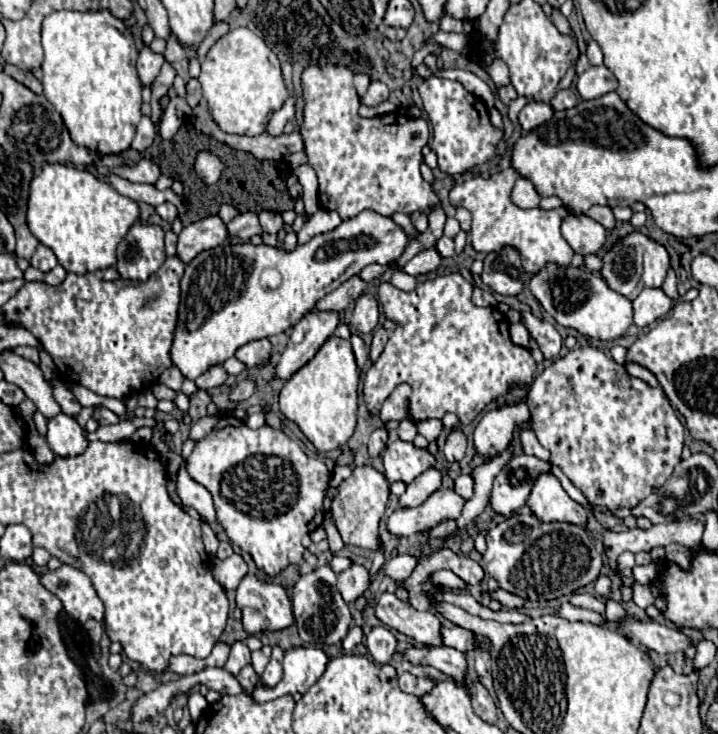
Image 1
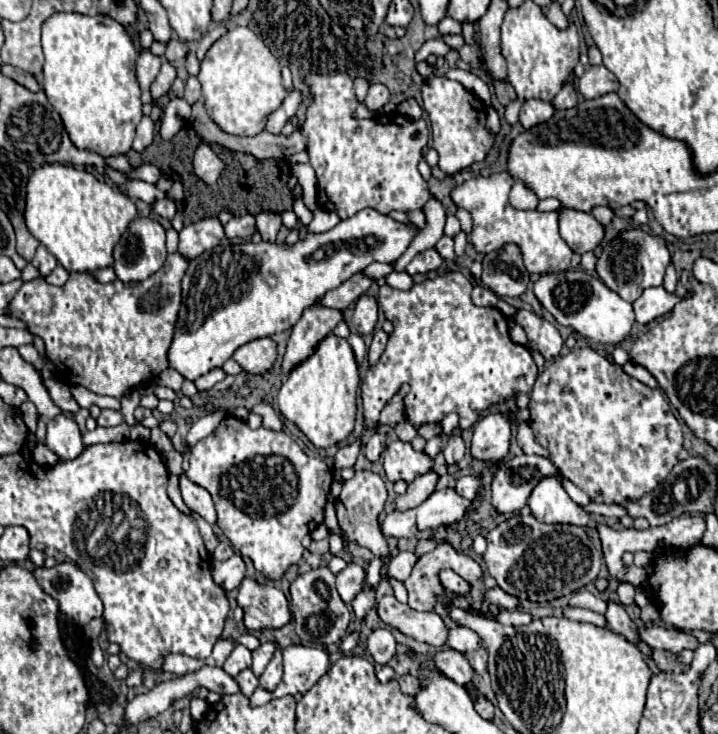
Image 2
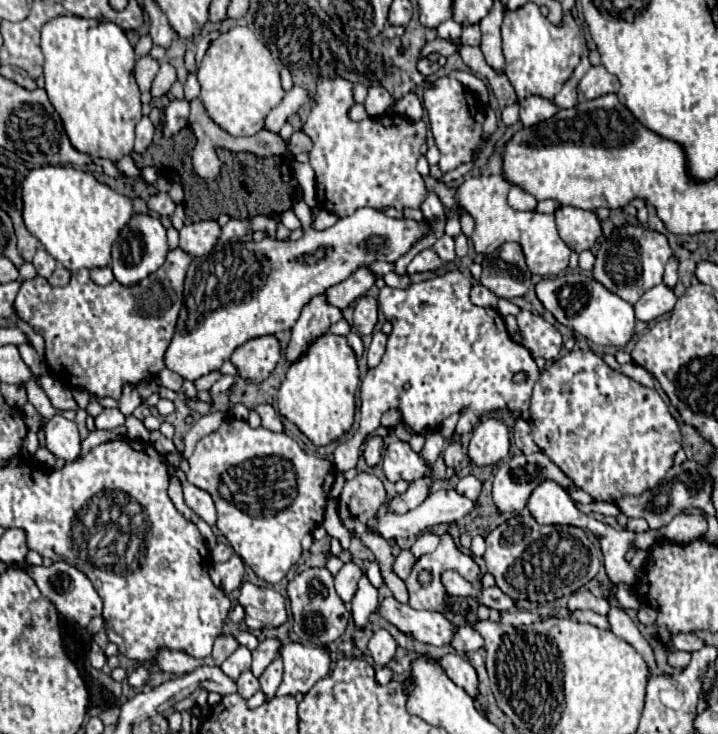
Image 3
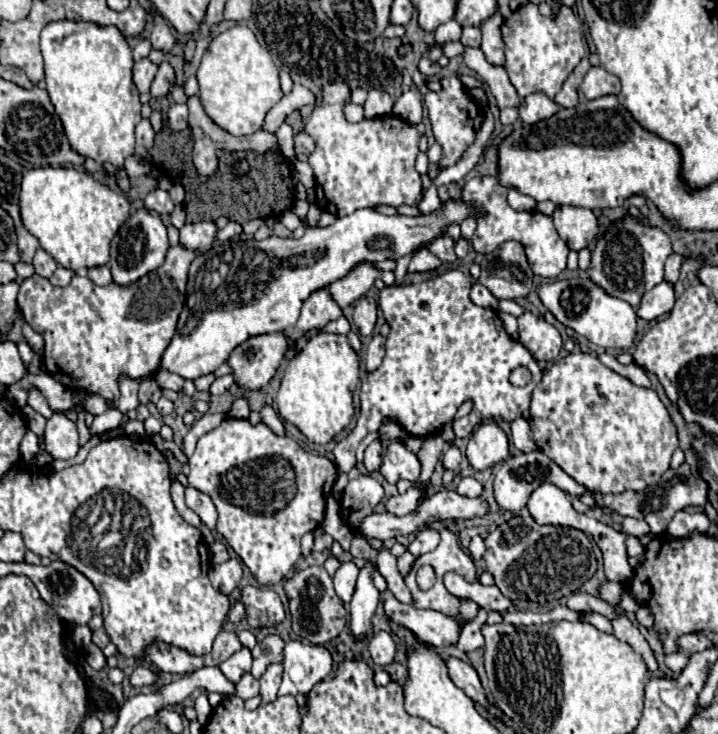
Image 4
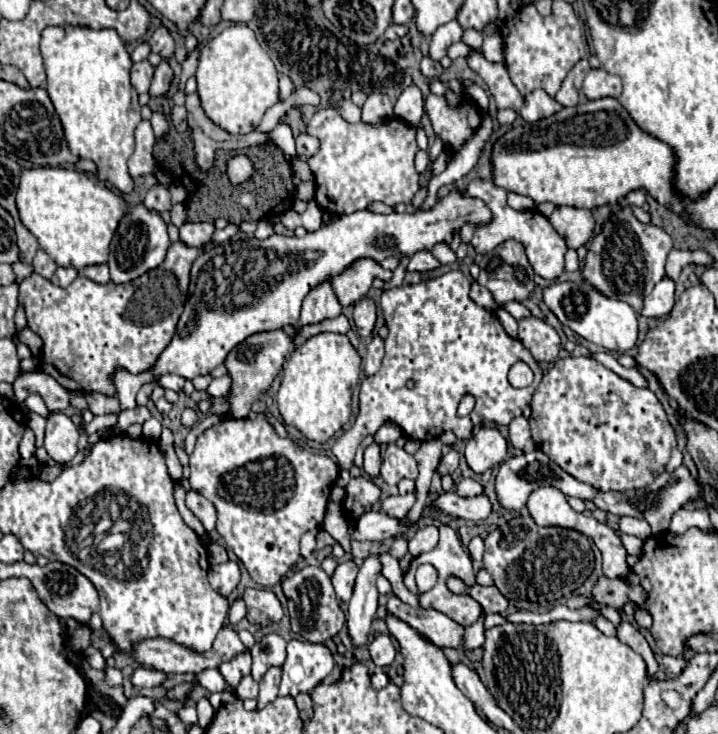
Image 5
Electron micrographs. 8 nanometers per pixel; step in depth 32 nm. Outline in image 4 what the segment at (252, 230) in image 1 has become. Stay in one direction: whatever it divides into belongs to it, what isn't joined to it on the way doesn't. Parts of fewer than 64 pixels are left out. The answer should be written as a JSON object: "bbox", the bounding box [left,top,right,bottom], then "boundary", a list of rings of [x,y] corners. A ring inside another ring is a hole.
{"bbox":[216,222,242,240],"boundary":[[[228,222],[222,230],[218,230],[218,234],[216,234],[216,240],[230,240],[230,238],[234,238],[236,234],[242,234],[242,226],[240,224],[236,224],[236,222]]]}

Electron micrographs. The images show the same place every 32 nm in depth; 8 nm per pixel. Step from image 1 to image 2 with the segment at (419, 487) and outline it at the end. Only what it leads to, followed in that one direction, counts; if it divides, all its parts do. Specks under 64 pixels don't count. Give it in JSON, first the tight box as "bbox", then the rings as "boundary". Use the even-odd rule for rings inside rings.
{"bbox":[394,470,438,512],"boundary":[[[432,470],[426,472],[424,476],[420,476],[420,478],[416,478],[414,482],[410,482],[406,494],[402,494],[402,496],[398,496],[398,498],[394,500],[396,510],[398,510],[398,512],[404,512],[404,510],[410,510],[410,508],[420,506],[420,504],[434,492],[436,482],[438,482],[438,476],[436,476],[436,472],[432,472]]]}

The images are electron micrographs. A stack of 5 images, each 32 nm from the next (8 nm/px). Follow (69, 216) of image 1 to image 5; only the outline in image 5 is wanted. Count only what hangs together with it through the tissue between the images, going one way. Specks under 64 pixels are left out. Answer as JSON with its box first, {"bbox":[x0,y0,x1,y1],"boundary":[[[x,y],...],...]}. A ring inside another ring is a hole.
{"bbox":[16,168,126,270],"boundary":[[[30,168],[20,172],[20,184],[16,192],[16,206],[22,224],[36,236],[38,246],[58,264],[58,266],[72,266],[82,270],[92,264],[102,264],[108,260],[108,246],[116,232],[116,224],[120,216],[126,212],[126,202],[122,196],[108,190],[102,182],[90,178],[84,172],[74,168]]]}

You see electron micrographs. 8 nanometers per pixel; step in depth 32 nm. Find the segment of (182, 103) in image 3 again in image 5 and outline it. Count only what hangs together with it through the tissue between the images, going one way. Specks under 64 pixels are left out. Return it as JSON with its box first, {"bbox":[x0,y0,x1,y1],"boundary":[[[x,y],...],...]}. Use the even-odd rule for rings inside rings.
{"bbox":[172,106,188,132],"boundary":[[[174,106],[172,108],[172,124],[178,132],[184,132],[188,128],[186,124],[186,108],[184,106]]]}

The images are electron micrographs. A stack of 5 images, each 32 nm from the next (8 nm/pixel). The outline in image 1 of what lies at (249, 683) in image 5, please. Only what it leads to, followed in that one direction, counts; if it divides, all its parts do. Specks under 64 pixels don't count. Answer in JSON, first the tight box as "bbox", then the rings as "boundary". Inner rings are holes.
{"bbox":[236,666,258,696],"boundary":[[[244,666],[244,668],[240,670],[240,674],[236,676],[236,680],[242,684],[244,692],[250,696],[250,694],[252,694],[252,690],[256,688],[258,676],[256,676],[256,672],[254,672],[254,668],[252,668],[252,666]]]}

